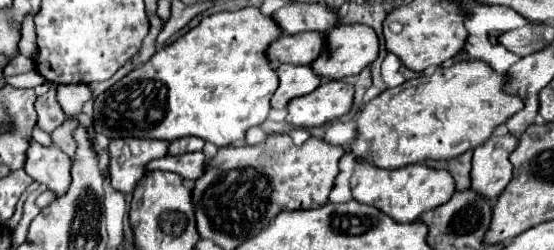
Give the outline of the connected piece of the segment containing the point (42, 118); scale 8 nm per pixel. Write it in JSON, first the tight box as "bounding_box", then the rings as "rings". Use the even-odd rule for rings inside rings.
{"bounding_box":[36,86,64,134],"rings":[[[54,86],[44,96],[38,96],[36,112],[38,112],[36,126],[48,134],[54,132],[54,128],[64,122],[64,112],[62,112],[60,104],[56,102],[56,88]]]}

